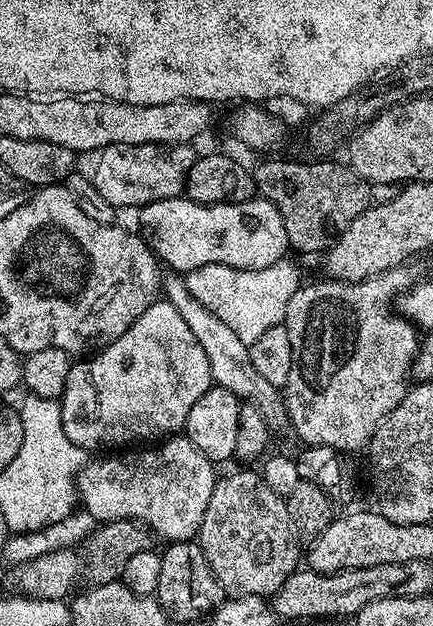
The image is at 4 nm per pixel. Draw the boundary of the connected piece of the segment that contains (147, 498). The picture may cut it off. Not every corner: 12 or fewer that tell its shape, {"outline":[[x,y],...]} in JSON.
{"outline":[[189,439],[86,462],[80,506],[200,532],[218,476]]}

